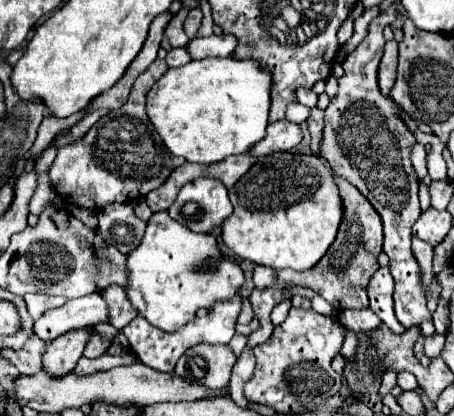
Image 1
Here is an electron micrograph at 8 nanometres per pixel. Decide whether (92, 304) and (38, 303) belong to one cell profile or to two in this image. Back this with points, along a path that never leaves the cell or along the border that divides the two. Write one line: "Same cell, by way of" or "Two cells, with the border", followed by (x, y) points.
Two cells, with the border (34, 320), (39, 319), (49, 309), (62, 307), (68, 300)

